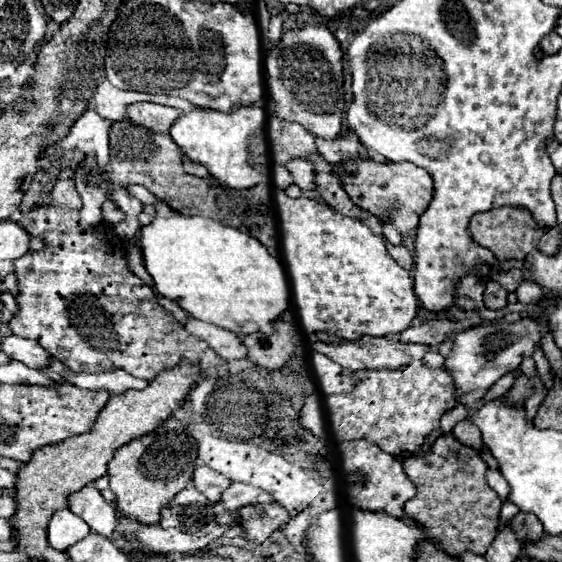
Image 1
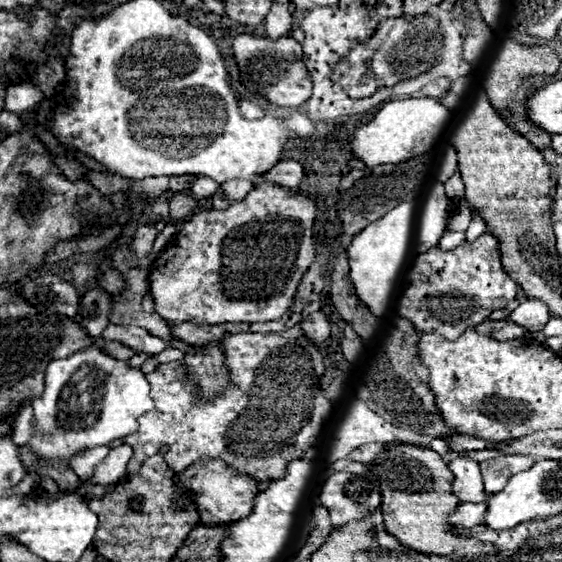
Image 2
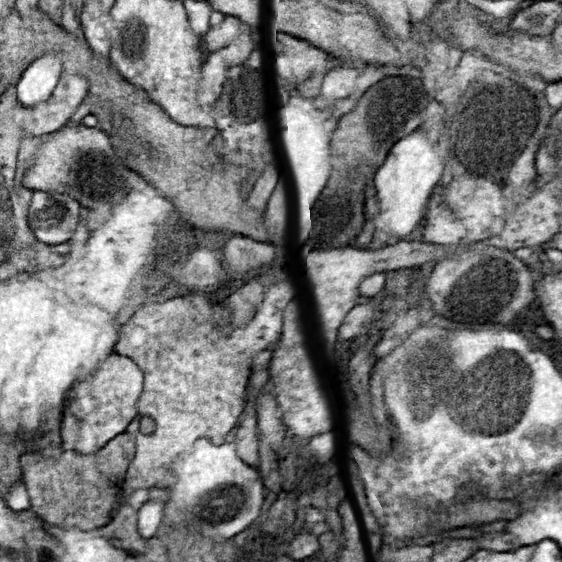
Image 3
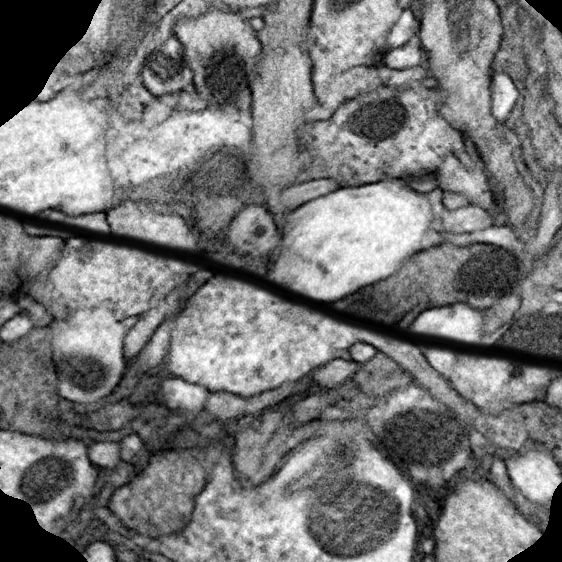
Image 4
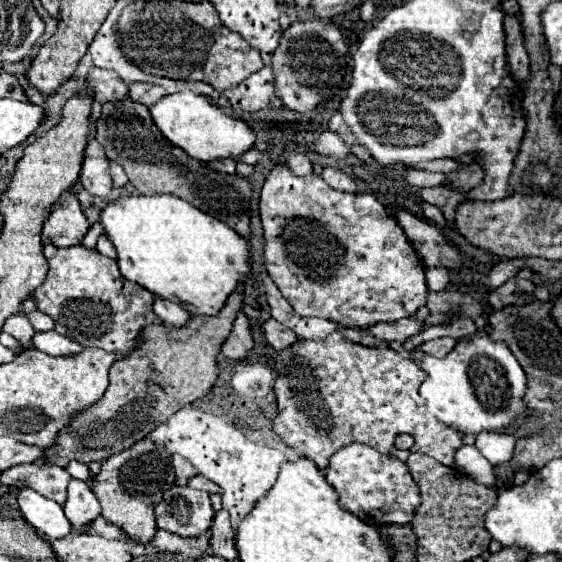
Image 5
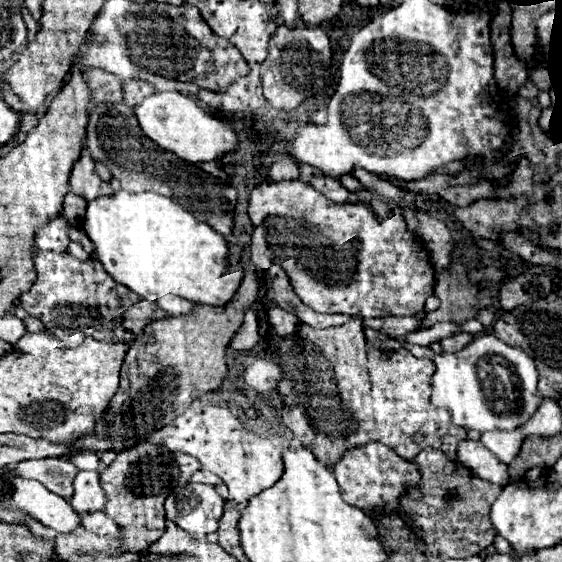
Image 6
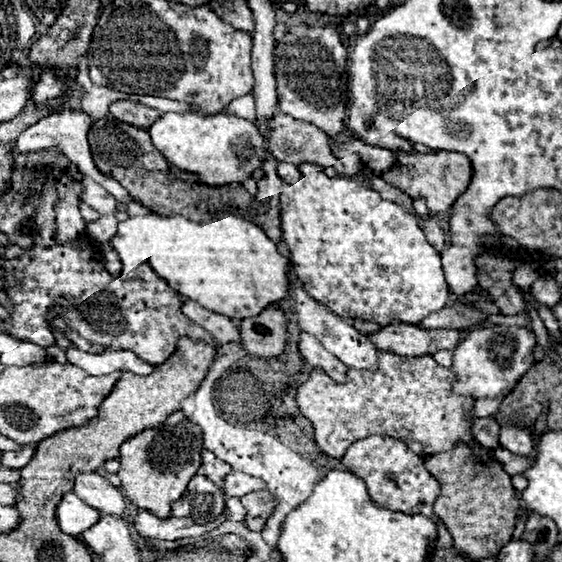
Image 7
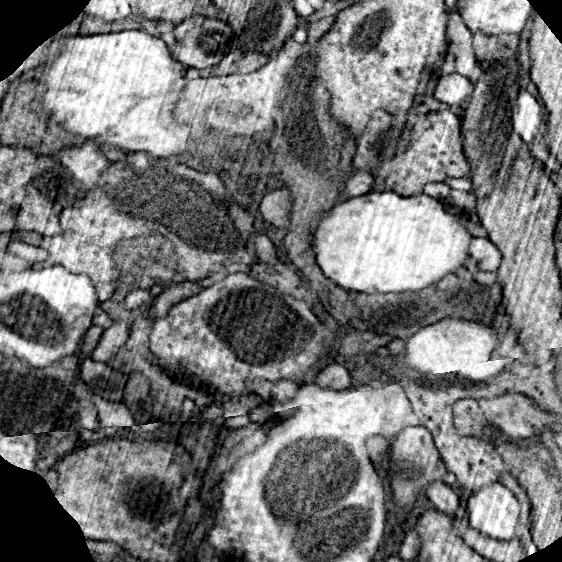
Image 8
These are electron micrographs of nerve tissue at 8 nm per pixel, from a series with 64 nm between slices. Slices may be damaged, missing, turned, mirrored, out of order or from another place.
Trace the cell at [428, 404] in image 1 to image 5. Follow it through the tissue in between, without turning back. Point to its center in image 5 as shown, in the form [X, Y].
[329, 394]

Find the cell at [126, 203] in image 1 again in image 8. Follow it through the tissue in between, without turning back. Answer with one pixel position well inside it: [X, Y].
[487, 257]

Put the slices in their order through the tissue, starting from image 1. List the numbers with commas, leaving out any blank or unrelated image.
1, 7, 4, 3, 5, 6, 2, 8

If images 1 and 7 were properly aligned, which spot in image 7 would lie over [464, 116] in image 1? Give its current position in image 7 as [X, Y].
[496, 101]

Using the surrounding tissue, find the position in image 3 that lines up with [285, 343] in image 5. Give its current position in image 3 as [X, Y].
[248, 296]

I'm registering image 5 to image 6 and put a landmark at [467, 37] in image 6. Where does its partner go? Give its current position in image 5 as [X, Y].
[478, 33]

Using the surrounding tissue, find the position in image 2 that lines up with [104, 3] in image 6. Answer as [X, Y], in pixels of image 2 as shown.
[473, 12]

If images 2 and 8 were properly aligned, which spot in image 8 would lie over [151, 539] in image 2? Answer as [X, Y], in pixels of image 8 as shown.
[1, 173]

